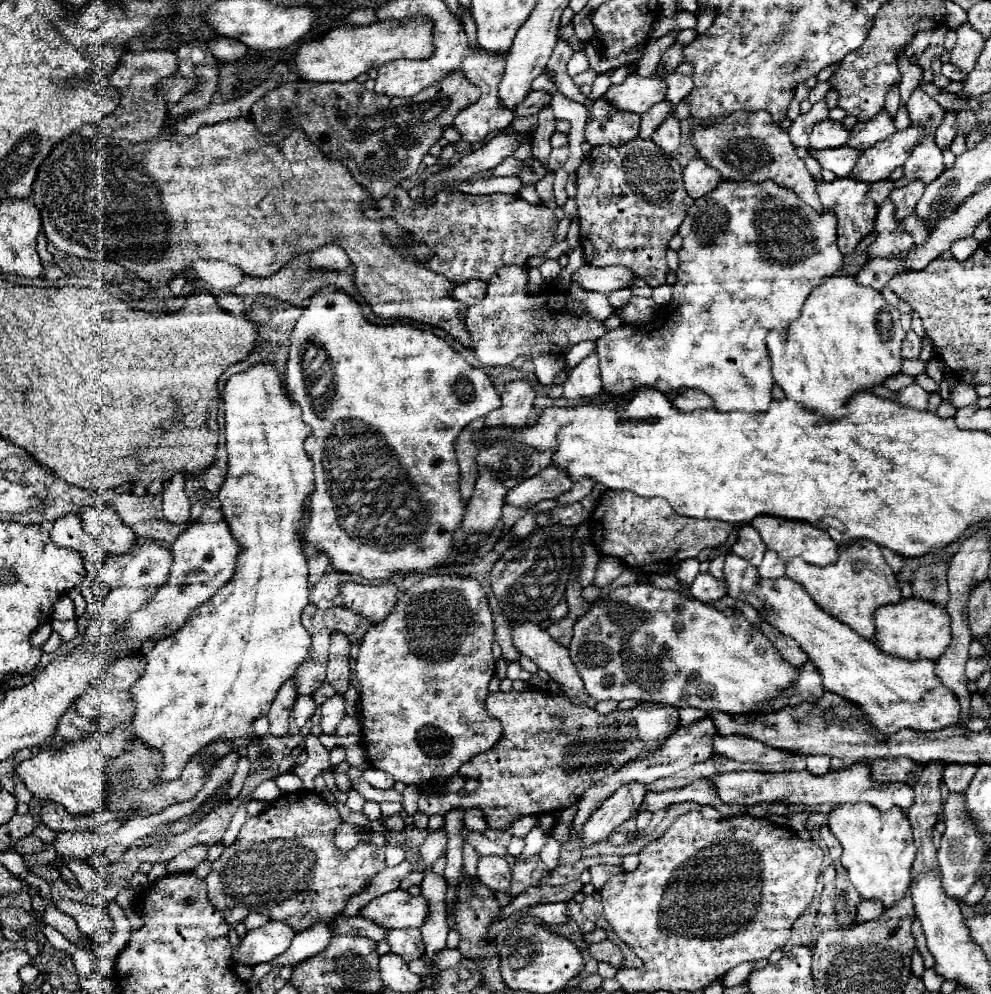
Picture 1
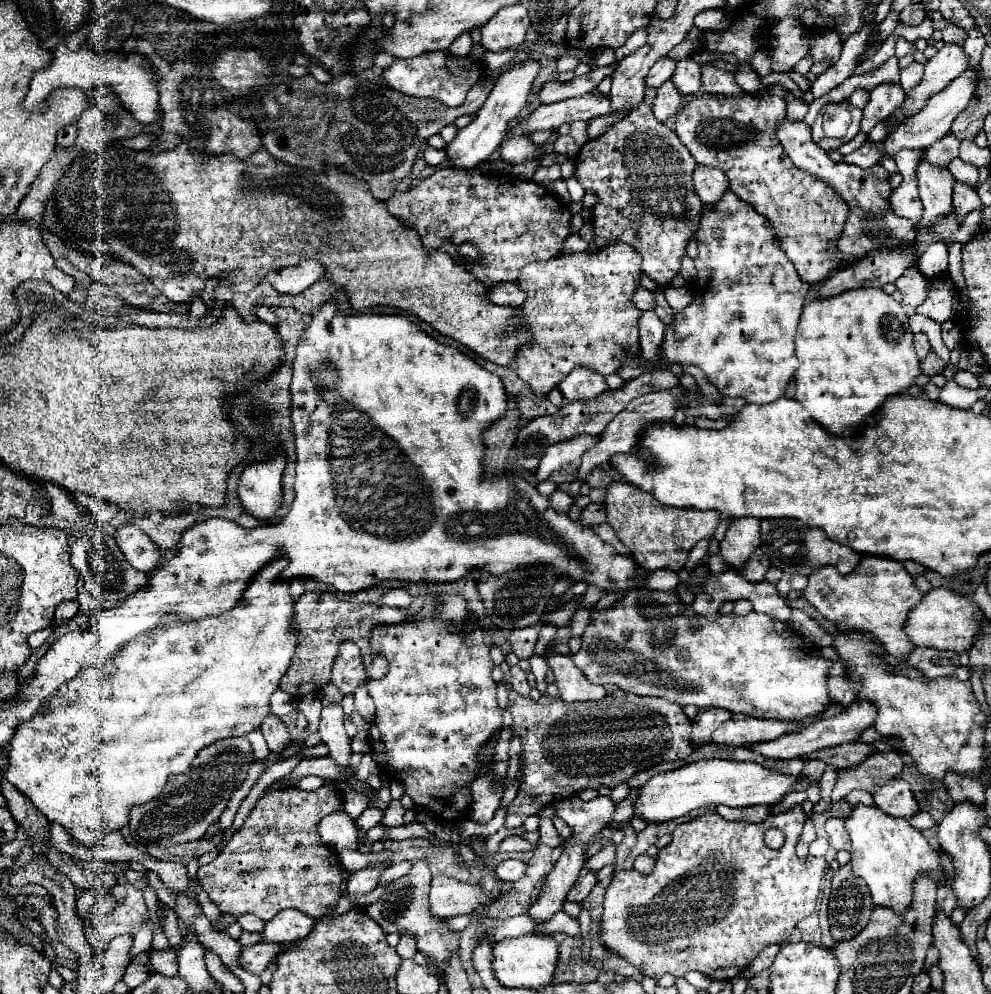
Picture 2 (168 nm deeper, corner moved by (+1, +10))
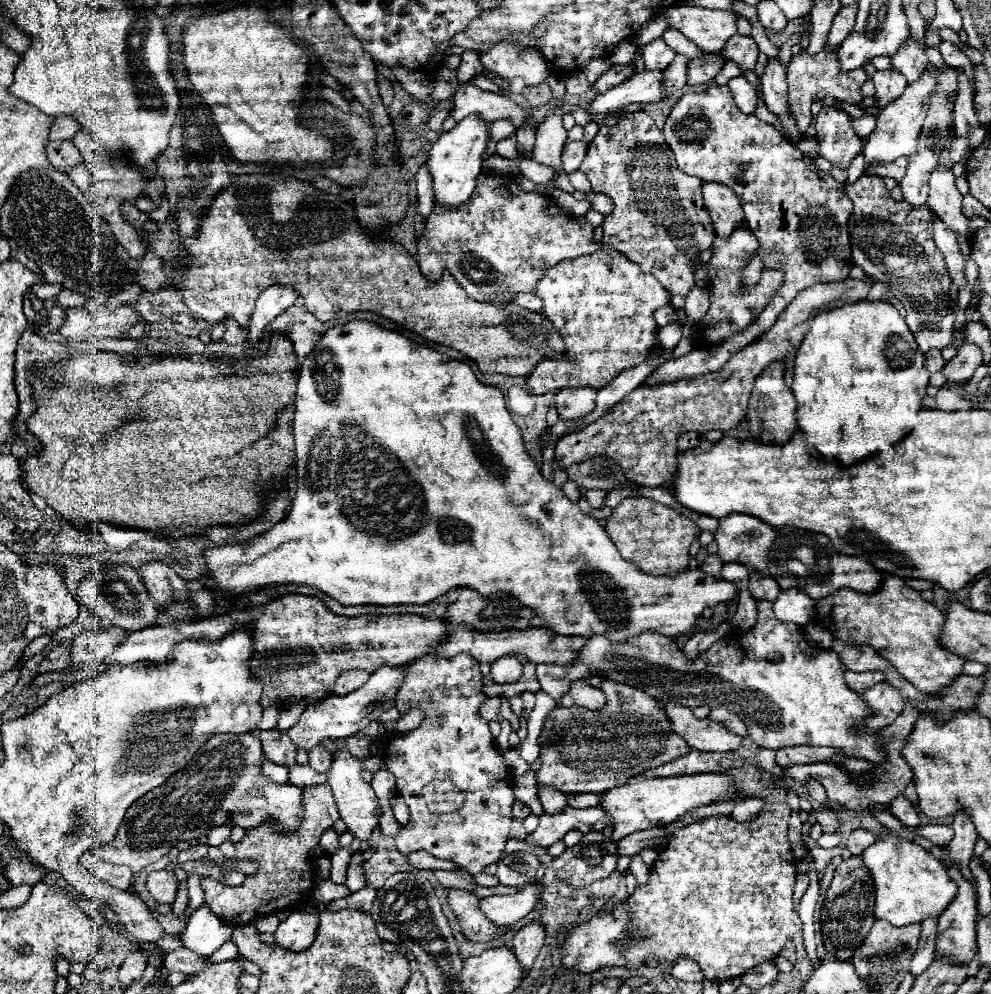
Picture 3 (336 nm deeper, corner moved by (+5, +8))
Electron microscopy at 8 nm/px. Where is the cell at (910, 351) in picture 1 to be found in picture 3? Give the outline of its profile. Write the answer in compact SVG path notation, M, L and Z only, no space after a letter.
M931 350L925 354L925 368L933 374L939 372L943 366L947 364L947 360L941 356L941 350Z

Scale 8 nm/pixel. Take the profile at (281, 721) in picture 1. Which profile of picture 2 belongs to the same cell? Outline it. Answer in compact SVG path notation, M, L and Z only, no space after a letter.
M267 716L261 722L261 730L263 730L265 742L267 742L267 746L269 746L271 752L281 752L291 742L291 738L289 738L289 734L285 730L285 724L281 722L279 716Z

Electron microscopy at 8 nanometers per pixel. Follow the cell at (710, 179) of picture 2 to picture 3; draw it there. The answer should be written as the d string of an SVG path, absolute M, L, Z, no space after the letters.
M707 182L703 184L703 198L705 198L705 208L713 218L713 228L717 236L725 238L731 236L735 228L747 226L739 198L735 196L735 192L731 192L731 188Z

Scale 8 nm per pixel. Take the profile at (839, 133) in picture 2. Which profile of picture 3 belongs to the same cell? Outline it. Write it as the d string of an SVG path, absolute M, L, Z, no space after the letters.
M821 108L815 120L815 128L821 156L827 158L833 166L849 168L851 160L861 154L863 140L853 132L851 116L847 116L847 112L835 108Z

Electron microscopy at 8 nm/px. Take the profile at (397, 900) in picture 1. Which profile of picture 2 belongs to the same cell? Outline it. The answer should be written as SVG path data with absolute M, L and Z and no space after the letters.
M435 876L429 890L429 910L435 918L449 918L469 914L475 906L483 904L487 894L479 886L457 882L449 876Z

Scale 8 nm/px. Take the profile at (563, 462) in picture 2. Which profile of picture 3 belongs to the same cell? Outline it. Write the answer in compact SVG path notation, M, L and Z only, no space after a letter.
M847 278L833 284L815 284L799 292L799 296L795 296L795 300L783 310L783 316L779 316L771 330L767 330L759 340L731 356L721 370L687 380L677 380L671 384L641 384L595 424L587 426L581 432L559 438L555 446L555 460L561 468L569 468L571 464L587 458L607 456L621 466L629 482L649 488L663 486L675 474L675 456L679 454L677 438L683 432L693 430L705 434L707 430L727 432L731 428L737 428L739 422L747 416L749 396L753 392L753 382L759 372L763 372L763 368L767 368L767 364L773 364L775 360L787 362L791 356L795 356L817 312L865 300L871 284L873 282L869 278Z

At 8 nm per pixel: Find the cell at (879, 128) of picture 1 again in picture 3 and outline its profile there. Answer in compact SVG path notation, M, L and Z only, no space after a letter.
M891 66L891 68L887 68L887 70L875 72L873 84L875 84L875 88L877 88L877 94L875 94L877 106L879 106L879 108L885 108L889 102L897 100L897 98L903 94L903 90L905 90L905 86L907 86L907 80L905 80L905 76L903 76L897 68Z

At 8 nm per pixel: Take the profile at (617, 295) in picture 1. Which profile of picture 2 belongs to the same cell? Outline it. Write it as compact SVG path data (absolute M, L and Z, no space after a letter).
M639 286L639 290L635 292L635 298L633 300L635 300L635 304L637 304L639 310L651 310L655 306L653 294L647 288L643 288L643 286Z

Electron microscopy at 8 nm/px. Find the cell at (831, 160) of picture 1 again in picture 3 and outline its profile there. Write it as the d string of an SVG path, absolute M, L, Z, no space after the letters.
M897 158L891 164L873 164L869 172L877 174L881 178L889 176L889 178L893 178L899 184L899 180L905 176L905 170L907 170L907 158Z

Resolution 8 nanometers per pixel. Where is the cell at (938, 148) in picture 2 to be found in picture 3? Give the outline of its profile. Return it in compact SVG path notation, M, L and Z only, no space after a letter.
M937 166L929 178L927 206L931 208L931 212L935 212L935 216L939 216L939 220L947 224L947 228L951 228L955 234L965 236L969 228L969 218L965 218L961 212L961 200L963 196L955 186L953 172Z

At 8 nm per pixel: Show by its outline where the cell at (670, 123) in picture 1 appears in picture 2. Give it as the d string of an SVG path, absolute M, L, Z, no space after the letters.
M665 82L663 86L657 88L657 96L655 96L655 104L653 104L653 114L659 122L667 122L673 114L679 112L679 104L681 104L683 94L679 94L679 90L673 86L673 82Z

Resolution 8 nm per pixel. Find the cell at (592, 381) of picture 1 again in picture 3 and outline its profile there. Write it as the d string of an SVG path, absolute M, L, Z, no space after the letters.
M563 388L555 394L555 408L561 420L583 418L595 408L597 390L593 388Z

